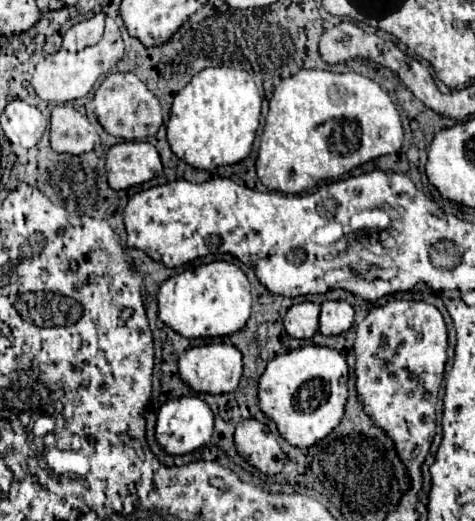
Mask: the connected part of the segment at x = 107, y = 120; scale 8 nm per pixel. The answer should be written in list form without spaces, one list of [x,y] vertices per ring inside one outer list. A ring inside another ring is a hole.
[[[117,72],[105,76],[93,100],[86,107],[86,115],[90,121],[98,121],[109,134],[121,136],[125,140],[145,140],[157,134],[159,126],[163,124],[157,96],[133,72]]]

